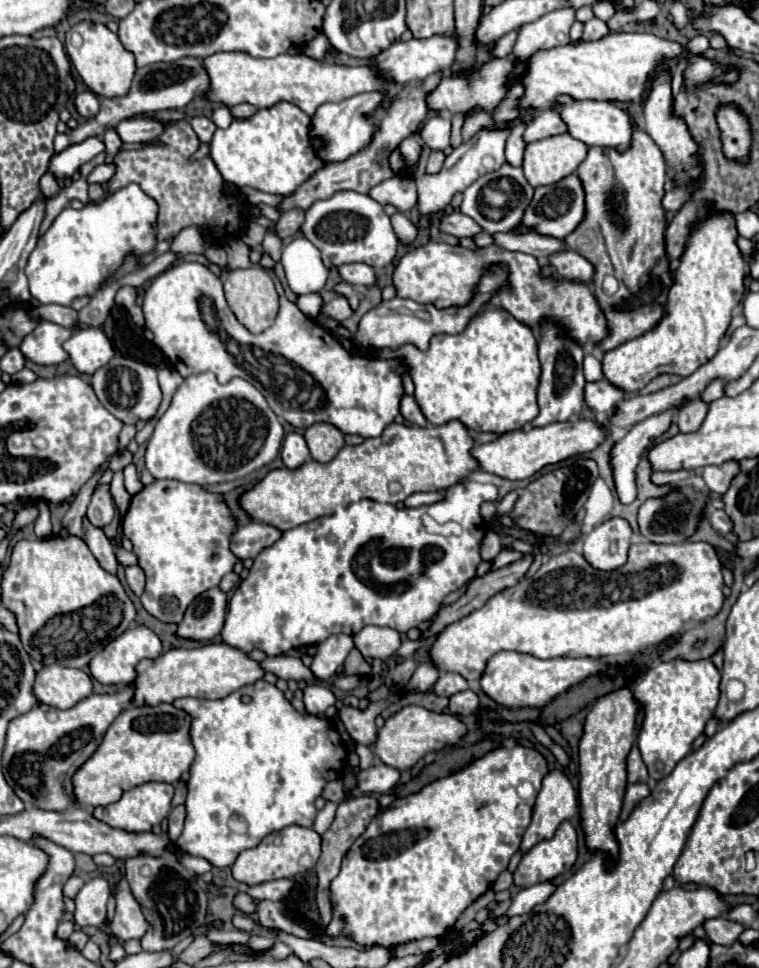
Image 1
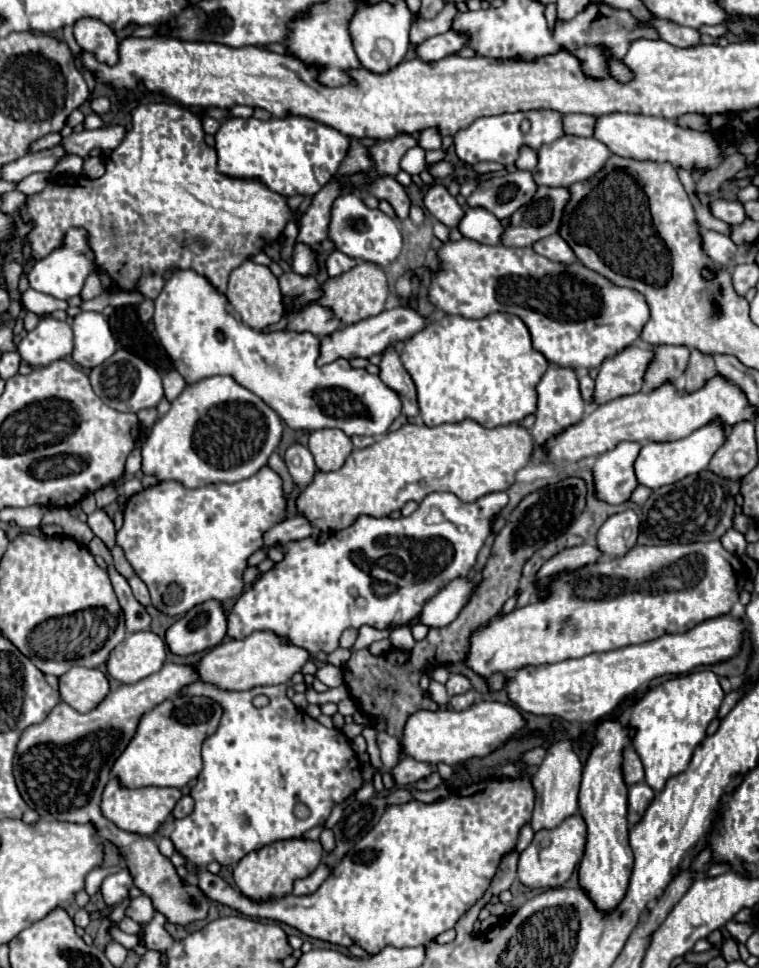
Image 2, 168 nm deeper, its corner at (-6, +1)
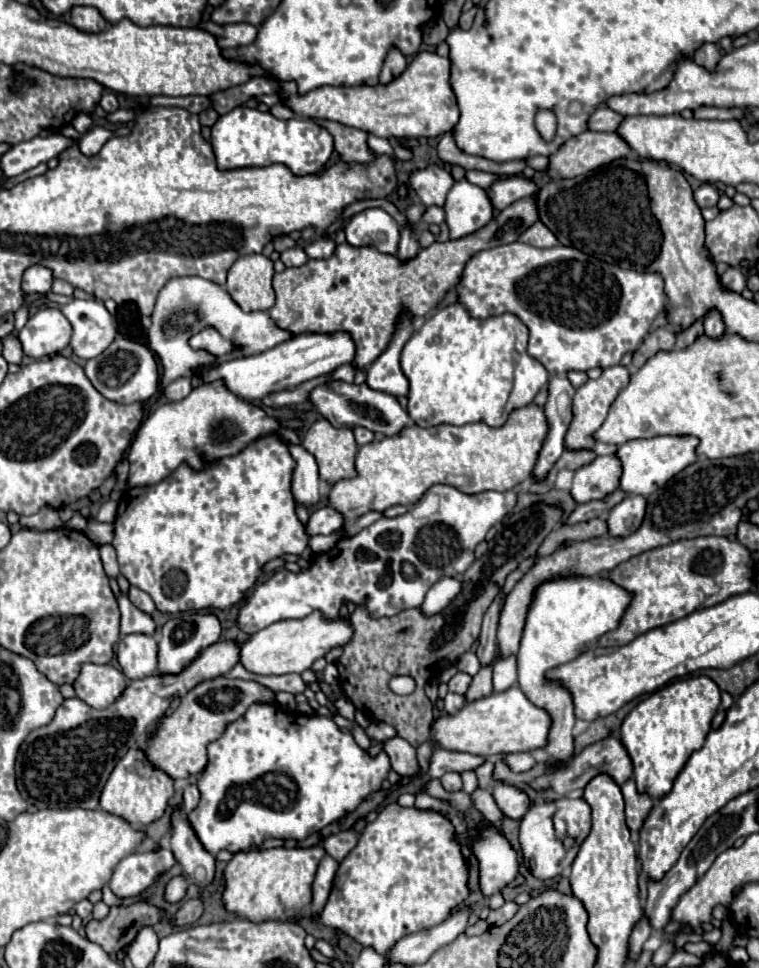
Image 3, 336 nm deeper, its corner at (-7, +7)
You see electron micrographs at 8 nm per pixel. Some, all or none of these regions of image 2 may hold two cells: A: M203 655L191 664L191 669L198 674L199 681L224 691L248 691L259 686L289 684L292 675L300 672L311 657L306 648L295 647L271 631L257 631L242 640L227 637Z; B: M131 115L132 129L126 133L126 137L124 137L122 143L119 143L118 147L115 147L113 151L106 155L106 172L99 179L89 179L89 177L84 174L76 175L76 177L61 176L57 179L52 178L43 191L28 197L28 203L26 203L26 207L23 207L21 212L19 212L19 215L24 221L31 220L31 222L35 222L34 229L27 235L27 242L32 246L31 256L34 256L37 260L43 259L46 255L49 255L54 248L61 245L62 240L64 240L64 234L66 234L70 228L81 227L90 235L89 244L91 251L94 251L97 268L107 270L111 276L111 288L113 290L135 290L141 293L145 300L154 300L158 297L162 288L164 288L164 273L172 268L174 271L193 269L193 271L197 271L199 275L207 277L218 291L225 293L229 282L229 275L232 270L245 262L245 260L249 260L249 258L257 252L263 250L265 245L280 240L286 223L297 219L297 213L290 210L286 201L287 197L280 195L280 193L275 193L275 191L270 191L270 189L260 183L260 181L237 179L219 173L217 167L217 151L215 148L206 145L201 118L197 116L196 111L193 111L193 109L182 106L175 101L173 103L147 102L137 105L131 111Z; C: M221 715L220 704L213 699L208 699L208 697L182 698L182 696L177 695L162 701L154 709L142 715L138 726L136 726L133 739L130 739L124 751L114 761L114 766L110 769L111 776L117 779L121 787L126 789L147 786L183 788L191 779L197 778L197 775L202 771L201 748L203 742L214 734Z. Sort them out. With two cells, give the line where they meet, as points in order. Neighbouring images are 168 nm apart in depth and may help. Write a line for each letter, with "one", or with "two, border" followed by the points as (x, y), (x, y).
A: one
B: one
C: one

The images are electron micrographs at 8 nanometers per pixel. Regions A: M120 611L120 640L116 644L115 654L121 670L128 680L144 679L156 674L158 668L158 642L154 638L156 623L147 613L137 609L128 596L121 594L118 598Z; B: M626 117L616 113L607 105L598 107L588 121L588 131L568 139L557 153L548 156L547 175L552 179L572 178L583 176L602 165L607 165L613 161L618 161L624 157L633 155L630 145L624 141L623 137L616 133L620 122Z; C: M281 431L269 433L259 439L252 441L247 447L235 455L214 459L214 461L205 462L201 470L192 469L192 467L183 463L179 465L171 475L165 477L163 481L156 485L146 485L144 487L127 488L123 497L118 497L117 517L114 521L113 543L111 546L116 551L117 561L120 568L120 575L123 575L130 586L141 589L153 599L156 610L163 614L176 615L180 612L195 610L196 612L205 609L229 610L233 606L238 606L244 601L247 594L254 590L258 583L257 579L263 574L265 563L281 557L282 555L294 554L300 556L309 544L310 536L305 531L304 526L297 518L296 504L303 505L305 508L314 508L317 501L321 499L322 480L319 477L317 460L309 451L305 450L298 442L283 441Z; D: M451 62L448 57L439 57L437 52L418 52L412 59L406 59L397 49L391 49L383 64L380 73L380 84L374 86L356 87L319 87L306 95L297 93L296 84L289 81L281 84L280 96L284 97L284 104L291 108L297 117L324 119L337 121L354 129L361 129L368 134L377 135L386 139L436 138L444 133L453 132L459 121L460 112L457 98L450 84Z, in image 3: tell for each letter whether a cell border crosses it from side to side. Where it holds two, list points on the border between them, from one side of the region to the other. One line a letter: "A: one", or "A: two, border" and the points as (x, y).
A: two, border (153, 636), (141, 632), (132, 632), (121, 637)
B: two, border (588, 130), (602, 131), (615, 132)
C: two, border (290, 443), (288, 446), (289, 452), (295, 462), (291, 476), (290, 491), (296, 503)
D: two, border (409, 59), (400, 75), (387, 84), (380, 84)

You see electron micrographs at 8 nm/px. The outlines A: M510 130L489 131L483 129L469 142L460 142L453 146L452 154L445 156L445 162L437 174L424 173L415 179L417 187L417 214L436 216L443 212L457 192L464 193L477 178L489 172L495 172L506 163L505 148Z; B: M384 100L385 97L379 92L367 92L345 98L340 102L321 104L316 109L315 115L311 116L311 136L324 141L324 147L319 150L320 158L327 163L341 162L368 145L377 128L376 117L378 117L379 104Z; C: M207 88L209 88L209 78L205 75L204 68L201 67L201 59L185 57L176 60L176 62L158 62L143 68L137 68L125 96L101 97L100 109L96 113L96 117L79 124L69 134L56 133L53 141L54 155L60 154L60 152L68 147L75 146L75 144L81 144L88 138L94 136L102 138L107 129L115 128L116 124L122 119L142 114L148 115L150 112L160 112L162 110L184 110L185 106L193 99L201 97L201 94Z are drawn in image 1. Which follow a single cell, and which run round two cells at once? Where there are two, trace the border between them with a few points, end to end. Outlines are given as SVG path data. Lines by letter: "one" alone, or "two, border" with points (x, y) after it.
A: one
B: one
C: one

